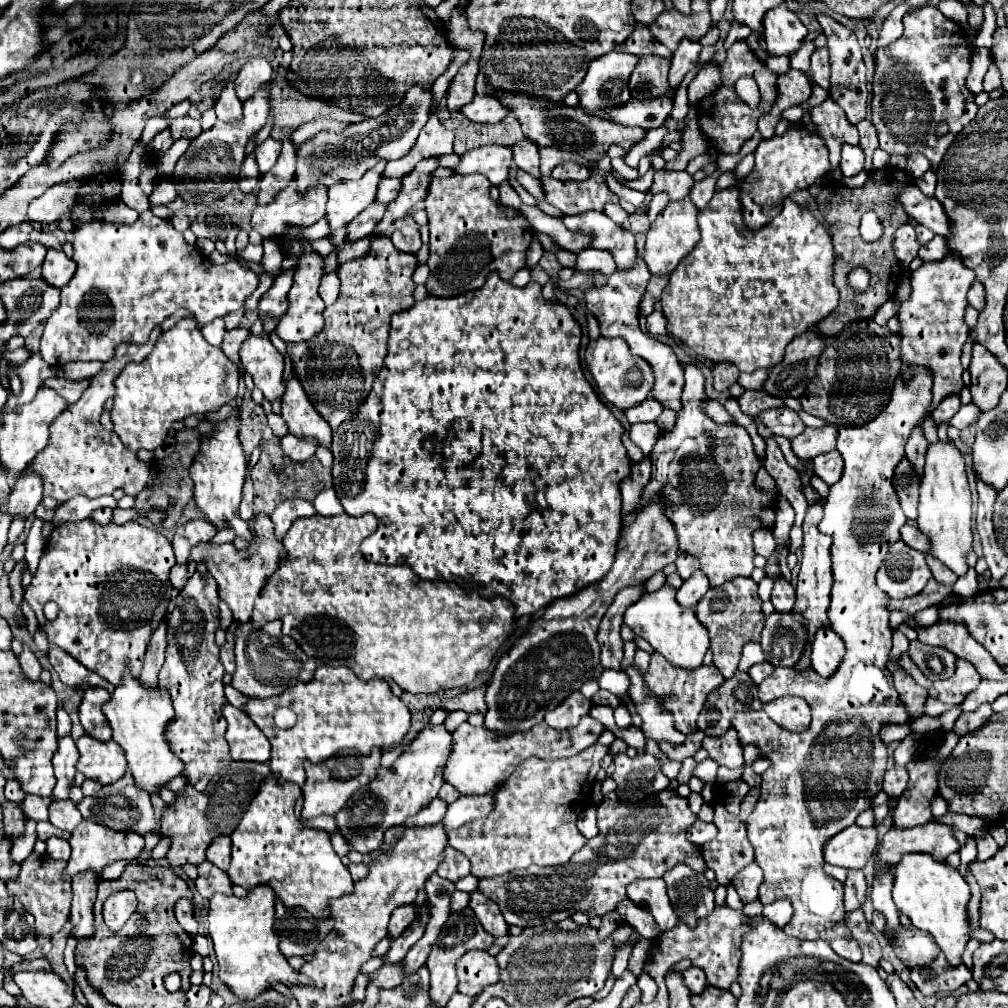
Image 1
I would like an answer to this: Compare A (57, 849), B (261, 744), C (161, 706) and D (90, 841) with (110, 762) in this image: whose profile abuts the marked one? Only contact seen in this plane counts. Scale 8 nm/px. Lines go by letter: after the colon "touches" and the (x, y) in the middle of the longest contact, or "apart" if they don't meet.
A: apart
B: apart
C: touches (122, 752)
D: apart

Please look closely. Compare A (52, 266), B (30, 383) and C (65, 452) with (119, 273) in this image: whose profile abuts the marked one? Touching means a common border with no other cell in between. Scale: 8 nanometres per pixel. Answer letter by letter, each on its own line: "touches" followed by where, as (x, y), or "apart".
A: touches (74, 273)
B: touches (48, 363)
C: touches (131, 341)

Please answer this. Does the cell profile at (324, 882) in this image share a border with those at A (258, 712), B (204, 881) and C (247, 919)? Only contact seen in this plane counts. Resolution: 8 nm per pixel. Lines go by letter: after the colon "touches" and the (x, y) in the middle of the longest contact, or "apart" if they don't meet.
A: touches (285, 781)
B: touches (229, 878)
C: touches (268, 886)

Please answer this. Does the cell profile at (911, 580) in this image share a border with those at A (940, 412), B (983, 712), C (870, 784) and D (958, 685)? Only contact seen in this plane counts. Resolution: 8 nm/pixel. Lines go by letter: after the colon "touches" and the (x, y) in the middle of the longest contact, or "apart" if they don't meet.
A: apart
B: apart
C: touches (879, 568)
D: apart

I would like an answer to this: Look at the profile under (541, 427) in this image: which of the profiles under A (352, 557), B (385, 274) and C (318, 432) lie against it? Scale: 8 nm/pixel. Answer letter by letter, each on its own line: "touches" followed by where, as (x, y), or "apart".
A: touches (413, 568)
B: touches (389, 333)
C: touches (331, 440)

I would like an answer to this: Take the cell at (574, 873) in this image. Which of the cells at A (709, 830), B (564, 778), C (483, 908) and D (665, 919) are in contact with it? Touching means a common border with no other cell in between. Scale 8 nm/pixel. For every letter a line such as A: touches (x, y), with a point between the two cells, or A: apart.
A: touches (687, 838)
B: touches (572, 857)
C: touches (495, 903)
D: touches (639, 878)

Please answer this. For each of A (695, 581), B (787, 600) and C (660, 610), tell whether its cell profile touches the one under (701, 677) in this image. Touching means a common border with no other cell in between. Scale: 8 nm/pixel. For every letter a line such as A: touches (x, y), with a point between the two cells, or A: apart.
A: apart
B: apart
C: touches (683, 668)

